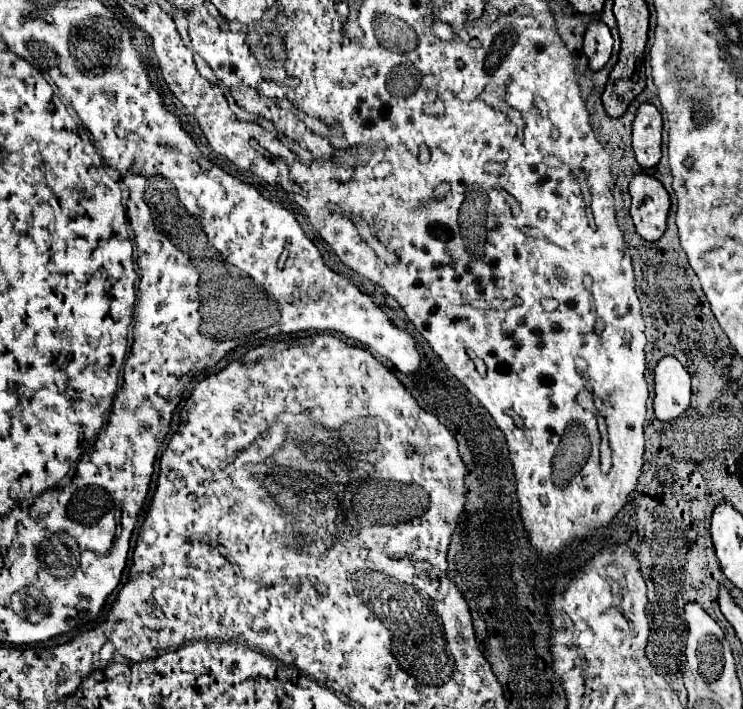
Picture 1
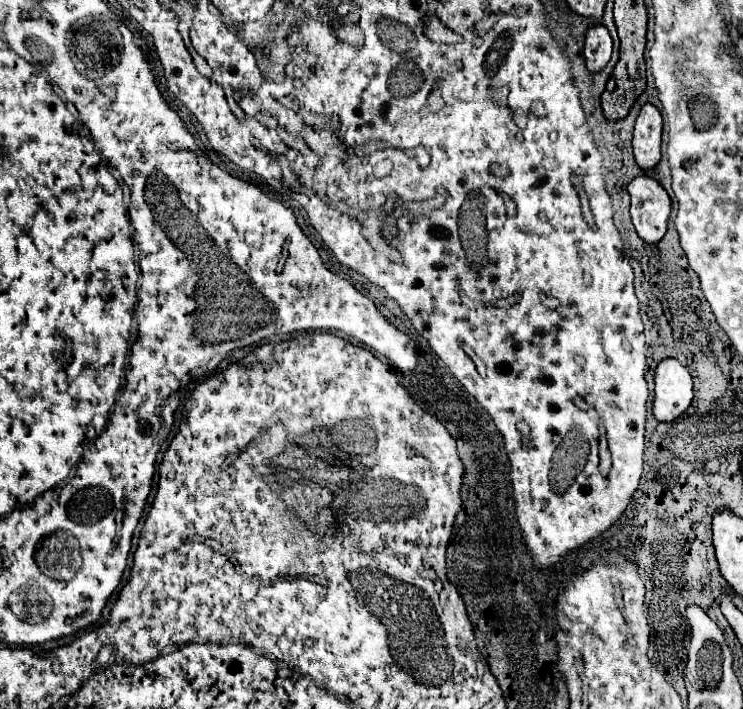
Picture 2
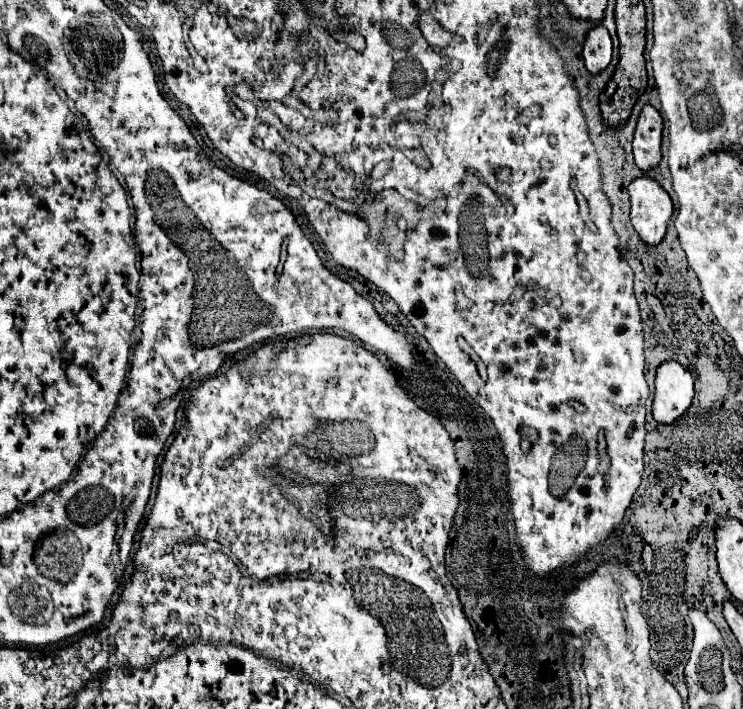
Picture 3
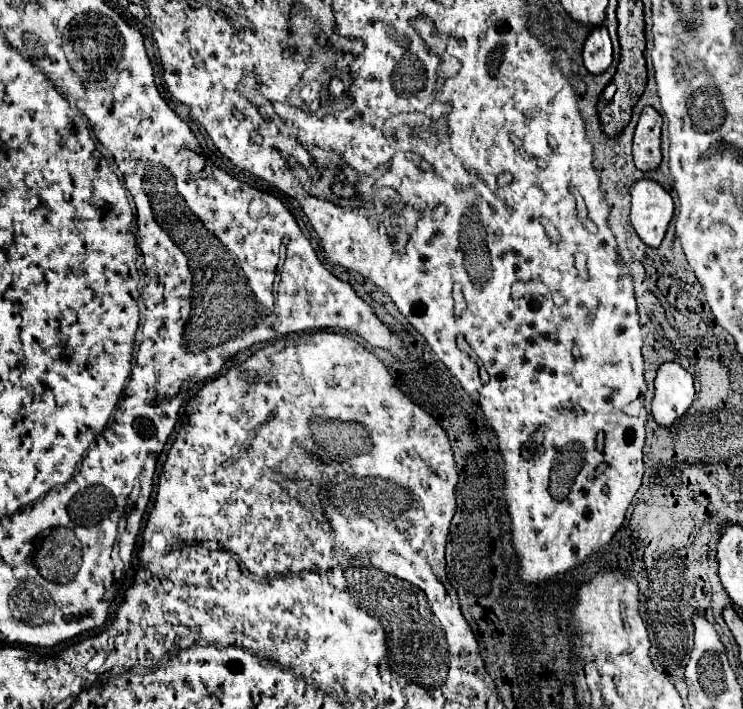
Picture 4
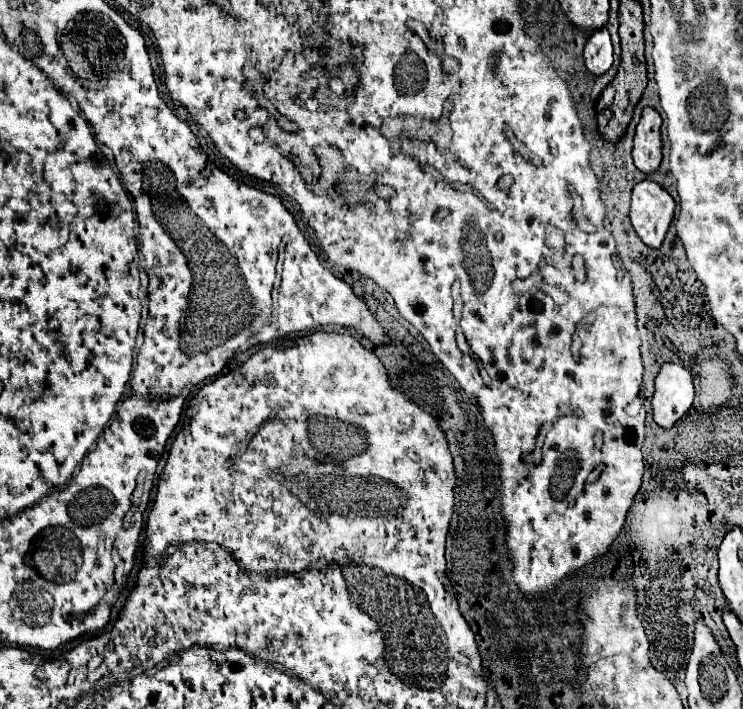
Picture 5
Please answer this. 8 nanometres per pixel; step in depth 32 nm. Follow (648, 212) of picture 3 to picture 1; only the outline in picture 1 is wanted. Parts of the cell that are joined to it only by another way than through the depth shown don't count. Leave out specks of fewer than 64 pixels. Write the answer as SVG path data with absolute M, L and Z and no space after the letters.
M640 172L630 182L630 196L630 216L634 218L636 232L648 242L660 240L670 210L670 196L664 186L656 178Z

